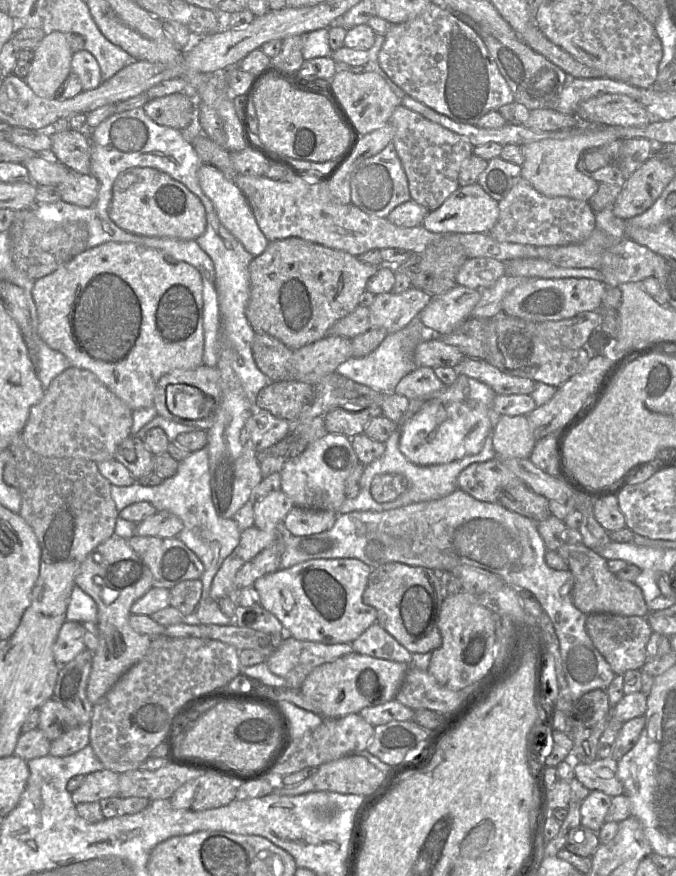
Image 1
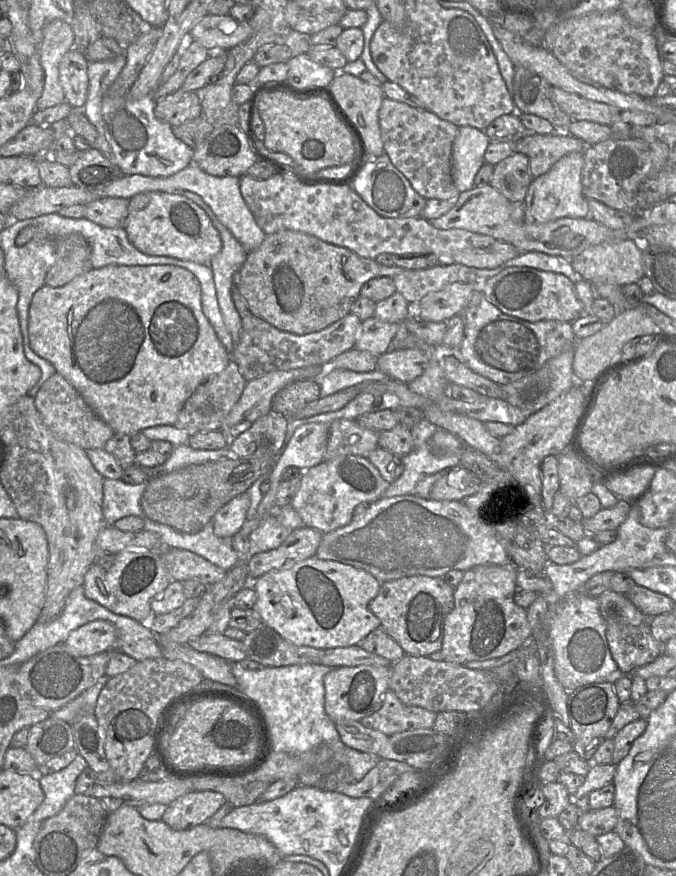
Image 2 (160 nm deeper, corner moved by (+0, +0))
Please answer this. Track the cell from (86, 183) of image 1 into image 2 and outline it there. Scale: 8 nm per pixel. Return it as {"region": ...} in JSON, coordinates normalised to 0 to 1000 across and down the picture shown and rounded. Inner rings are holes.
{"region":[[[155,225],[127,233],[126,249],[158,260],[176,259],[183,255],[191,227]]]}

